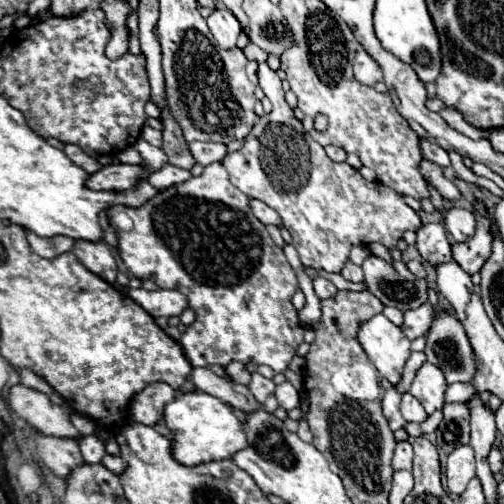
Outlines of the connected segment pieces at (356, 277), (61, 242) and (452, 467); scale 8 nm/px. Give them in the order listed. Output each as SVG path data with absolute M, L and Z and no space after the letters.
M346 262L344 264L344 268L342 268L342 276L346 278L346 280L350 280L350 282L362 282L362 268L360 266L356 266L354 262Z
M28 232L28 242L30 242L32 250L36 254L40 254L42 258L54 258L54 256L72 252L72 248L74 248L74 240L70 240L68 236L40 238L40 236L34 236L34 232Z
M470 446L456 448L446 462L446 484L454 494L462 494L466 484L476 476L476 460L474 450Z

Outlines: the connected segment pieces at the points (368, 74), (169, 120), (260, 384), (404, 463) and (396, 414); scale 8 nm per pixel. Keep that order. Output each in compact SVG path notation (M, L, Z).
M360 48L354 58L354 76L366 86L382 82L382 68L378 68L378 62L364 48Z
M168 112L164 116L164 132L162 132L162 136L164 136L164 146L162 148L168 154L170 164L190 170L196 164L196 160L194 160L194 156L190 156L188 142L182 136L182 128L178 128L176 120Z
M252 374L252 382L250 382L250 390L252 390L252 394L254 394L254 398L258 400L258 402L264 402L274 390L276 390L276 384L272 382L272 380L268 380L268 378L264 378L262 374Z
M398 442L394 450L394 460L392 460L394 470L410 470L412 468L412 446L410 442Z
M394 388L386 390L386 394L382 398L382 410L384 410L384 416L388 418L392 430L398 430L398 428L402 428L406 424L406 420L400 414L400 408L398 408L400 398L402 398L402 394L398 390L394 390Z

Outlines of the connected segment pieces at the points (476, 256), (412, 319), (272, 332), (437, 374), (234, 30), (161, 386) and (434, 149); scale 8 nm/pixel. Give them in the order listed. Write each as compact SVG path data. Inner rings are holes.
M482 200L474 202L474 216L476 216L476 234L466 242L456 242L452 246L454 260L468 272L478 274L482 270L482 264L490 258L494 236L490 236L490 220L492 214L488 212L488 206Z
M422 304L416 310L404 312L402 332L410 340L416 340L416 338L426 336L426 332L430 332L430 316L434 316L434 306L432 304Z
M214 162L210 166L204 168L204 172L198 178L190 178L182 184L174 184L166 190L160 190L152 200L148 200L142 208L128 208L128 206L114 206L108 210L108 220L114 226L116 234L118 234L118 252L126 264L126 268L140 280L152 280L158 284L158 288L176 288L182 294L186 294L190 308L196 312L196 322L188 326L188 330L182 334L180 344L184 344L184 354L190 360L192 366L210 366L210 364L218 364L222 368L226 368L226 364L238 360L242 364L266 364L270 366L274 372L286 372L290 360L296 356L298 346L304 342L304 326L298 320L298 310L292 306L292 294L298 290L298 282L294 276L292 266L288 264L284 252L274 244L274 240L270 238L266 226L252 214L250 210L250 198L238 190L230 178L226 168L220 162Z
M426 362L416 372L410 394L414 398L418 398L420 404L424 406L424 410L430 414L430 412L436 412L436 410L444 408L446 390L448 390L448 384L446 384L446 378L442 376L442 370L438 366Z
M216 8L208 16L208 28L218 40L222 48L234 48L238 34L240 34L240 22L228 8Z
M156 382L146 386L130 404L130 418L146 424L146 426L156 426L162 420L162 408L176 398L176 392L164 384L164 382Z
M420 140L420 146L422 146L422 152L424 152L424 158L438 164L438 166L450 166L450 158L448 158L448 152L444 148L438 148L436 144L430 144L428 140Z

